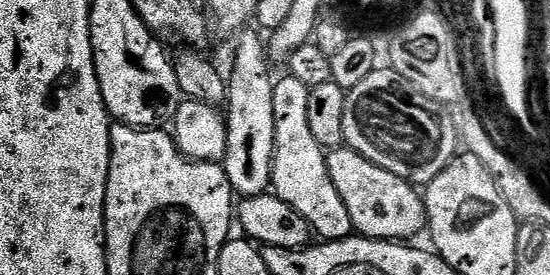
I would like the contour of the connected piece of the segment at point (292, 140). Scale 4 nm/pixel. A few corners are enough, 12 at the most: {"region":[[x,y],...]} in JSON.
{"region":[[310,87],[272,92],[273,193],[322,240],[354,225],[308,128]]}

